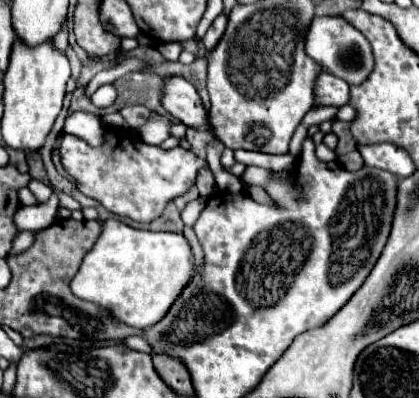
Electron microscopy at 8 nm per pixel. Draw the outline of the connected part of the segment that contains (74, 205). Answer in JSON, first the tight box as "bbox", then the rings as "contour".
{"bbox":[52,186,81,210],"contour":[[[52,186],[52,191],[57,194],[57,196],[59,196],[59,201],[60,201],[60,205],[71,210],[77,210],[77,209],[81,209],[81,205],[79,204],[78,201],[76,201],[72,196],[69,196],[63,192],[61,192],[60,190],[57,190],[57,188],[55,188],[54,186]]]}

